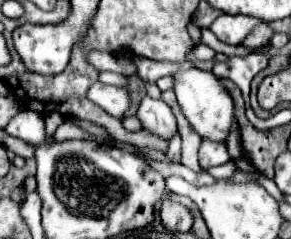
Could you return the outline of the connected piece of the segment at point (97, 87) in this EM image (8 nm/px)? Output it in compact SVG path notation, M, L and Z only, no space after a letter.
M96 81L92 85L92 89L88 89L88 99L118 119L124 117L128 105L130 105L130 97L128 97L126 89L110 87L110 85L104 85L100 81Z

